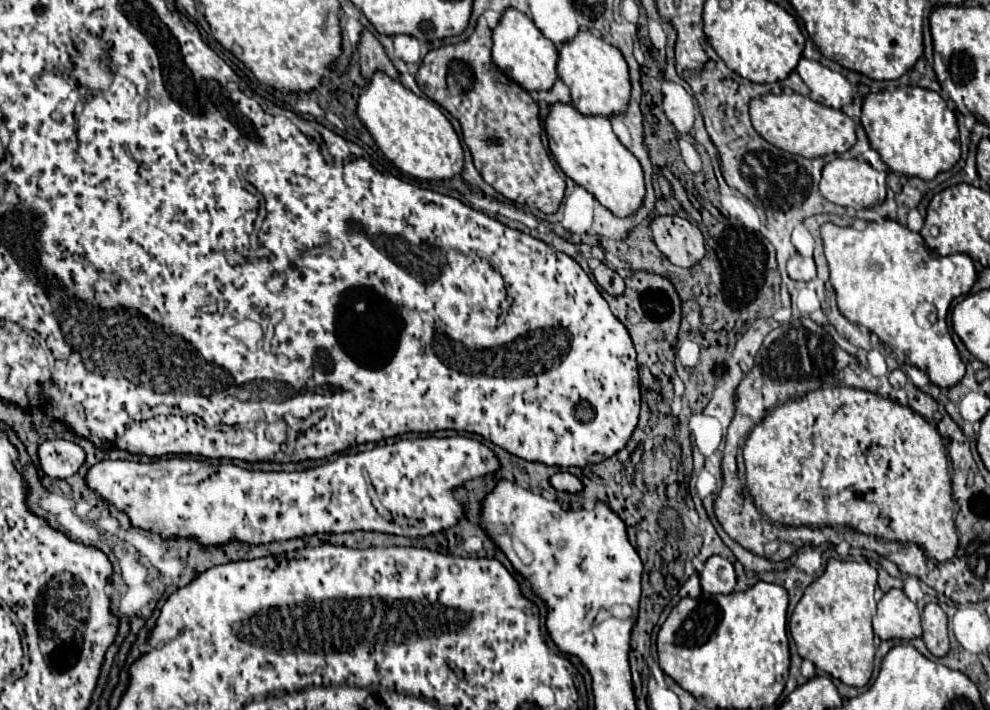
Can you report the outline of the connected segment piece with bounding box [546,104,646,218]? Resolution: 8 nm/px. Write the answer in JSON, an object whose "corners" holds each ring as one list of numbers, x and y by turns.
{"corners":[[552,104,546,118,546,134,550,152,562,172,586,188,614,216,628,218,644,206,646,188,642,166,614,136,608,118,582,116,572,104]]}

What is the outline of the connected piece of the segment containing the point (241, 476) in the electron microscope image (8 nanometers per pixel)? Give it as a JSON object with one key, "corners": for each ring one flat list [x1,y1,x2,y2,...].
{"corners":[[428,436,428,438,414,438,414,440,398,440,394,444,376,446,372,450,364,450,364,452,358,452,358,454,344,454,344,456,332,460,332,462,326,462,318,468,304,470,304,472,254,472,254,470,246,470,246,468,240,468,240,466,232,466,232,464,214,466,206,460,184,460,184,458,166,458,166,460,156,460,156,462,148,462,148,464,132,462,132,460,102,460,88,470,86,486,90,490,94,490,104,504,108,504,108,506,116,508,118,512,126,514,132,528,148,530,148,532,160,536,162,540,190,538,190,540,196,540,202,546,226,546,226,544,230,544,230,540,238,540,238,542,246,542,246,544,270,544,270,542,280,542,280,540,306,538,306,536,314,536,314,534,330,534,330,532,342,534,342,532,354,532,354,530,374,530,374,532,388,532,388,534,418,538,418,536,436,534,436,532,442,532,446,528,456,526,458,520,462,520,466,516,466,508,454,496,454,492,458,488,462,488,464,482,492,474,498,468,500,468,498,456,478,440,464,438,464,436,452,436,452,438]]}

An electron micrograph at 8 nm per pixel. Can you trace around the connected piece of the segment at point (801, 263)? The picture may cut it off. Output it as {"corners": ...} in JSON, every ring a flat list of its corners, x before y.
{"corners":[[794,254,788,260,788,276,792,280,812,280,812,278,816,278,814,258,806,258,802,254]]}

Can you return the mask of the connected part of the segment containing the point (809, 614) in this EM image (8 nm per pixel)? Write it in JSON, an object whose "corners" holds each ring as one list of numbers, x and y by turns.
{"corners":[[830,558,824,574,804,590,804,596,796,604,790,618,790,634,798,646,798,654,804,660,810,660,816,668,828,672,832,678,838,678,840,682,856,688,866,686,874,670,876,645,872,621,877,612,877,601,874,598,877,577,877,570,868,562,842,562]]}

